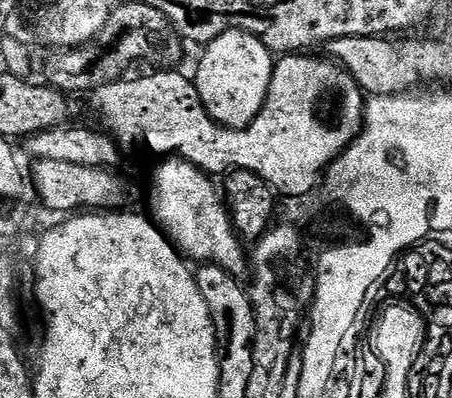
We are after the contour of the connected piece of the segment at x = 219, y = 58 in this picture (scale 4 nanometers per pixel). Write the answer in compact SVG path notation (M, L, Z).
M231 29L222 35L215 37L213 41L203 46L200 57L200 66L196 69L194 84L198 95L204 104L204 110L210 114L219 125L227 125L229 129L243 129L258 115L258 111L264 105L268 94L268 88L272 82L272 70L274 68L274 54L266 48L259 37L247 33L241 29Z

